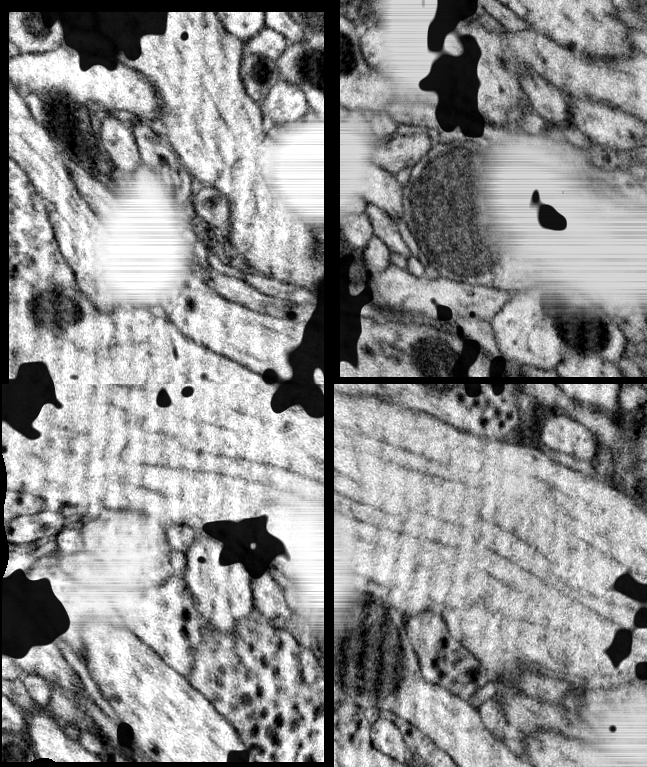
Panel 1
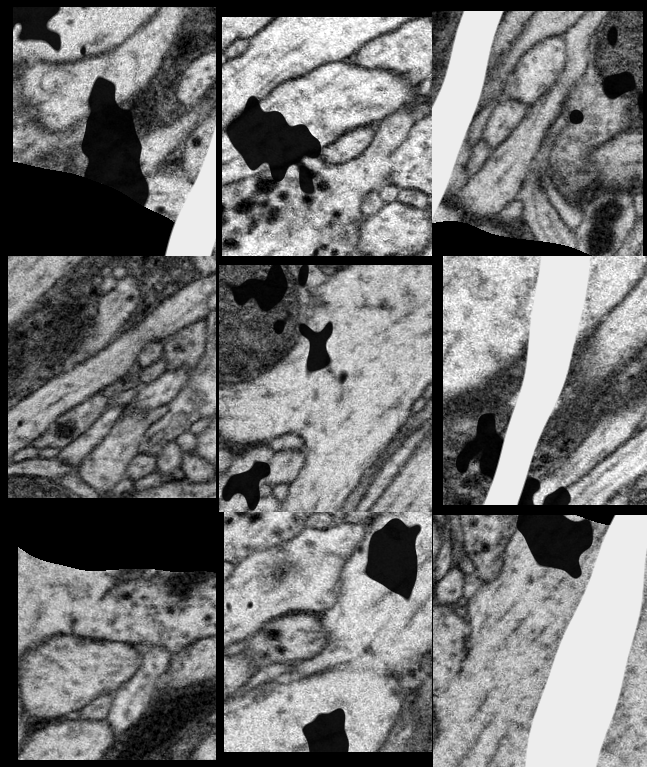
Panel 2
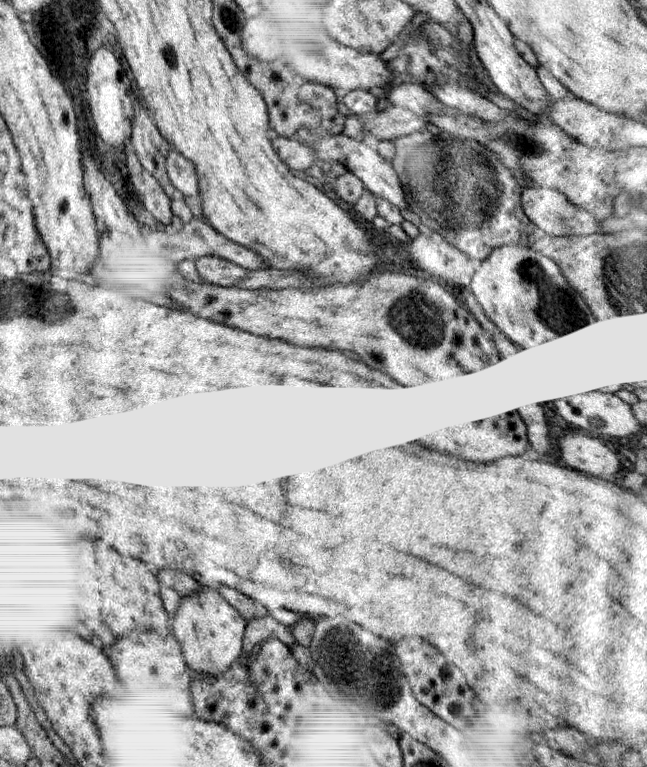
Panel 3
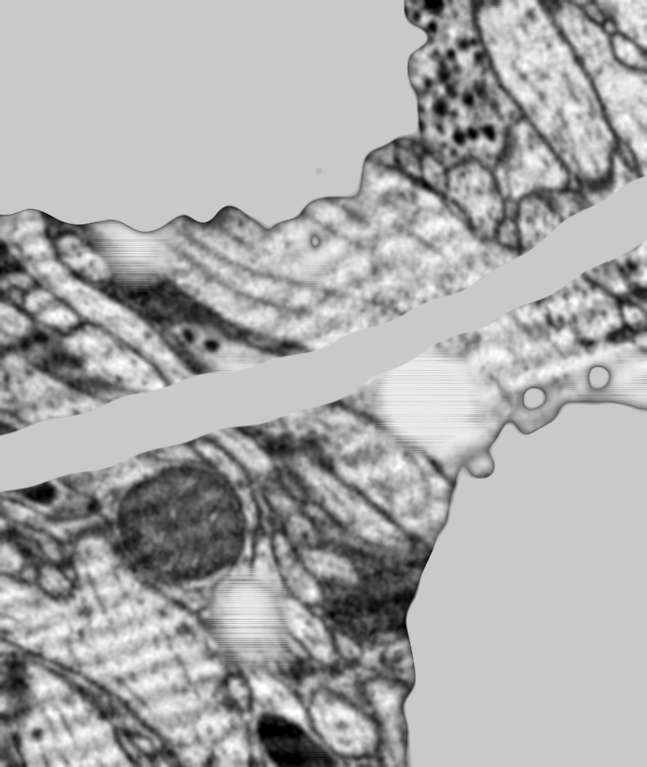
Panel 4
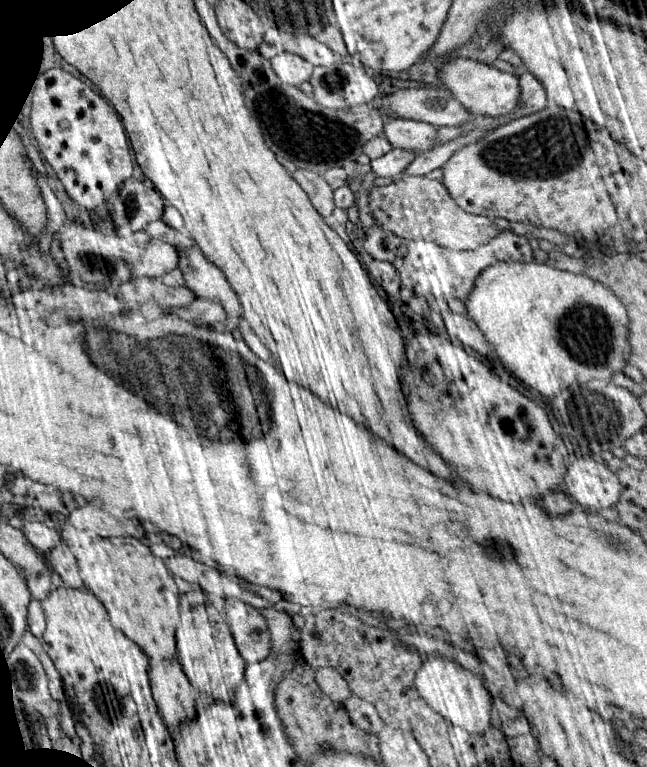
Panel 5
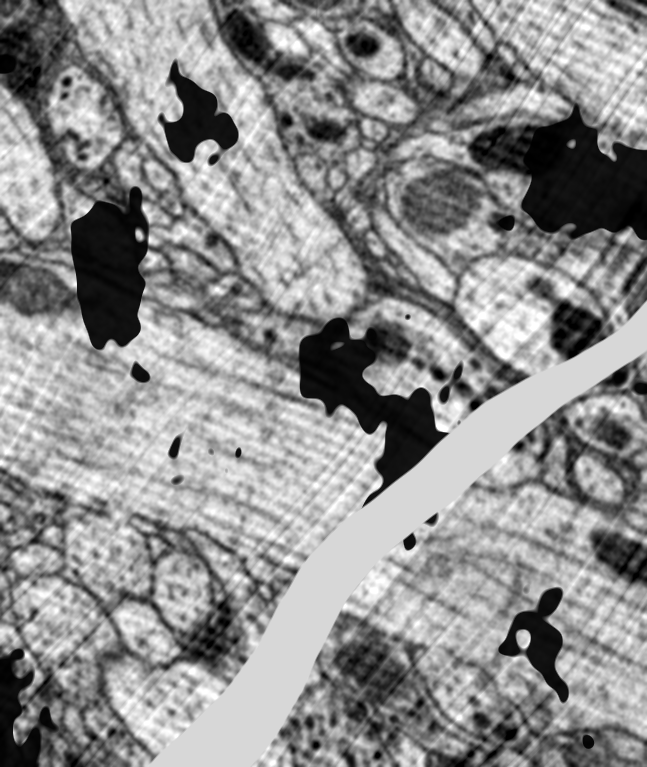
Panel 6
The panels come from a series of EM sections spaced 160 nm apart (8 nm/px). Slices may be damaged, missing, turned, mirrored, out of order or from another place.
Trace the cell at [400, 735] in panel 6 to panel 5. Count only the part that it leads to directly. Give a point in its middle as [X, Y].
[402, 755]

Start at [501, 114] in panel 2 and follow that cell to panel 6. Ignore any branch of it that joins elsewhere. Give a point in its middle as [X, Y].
[617, 425]

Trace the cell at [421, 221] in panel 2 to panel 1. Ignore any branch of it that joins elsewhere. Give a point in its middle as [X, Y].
[221, 586]

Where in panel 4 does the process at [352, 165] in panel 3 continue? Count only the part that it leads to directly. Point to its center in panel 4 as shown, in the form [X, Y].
[310, 630]

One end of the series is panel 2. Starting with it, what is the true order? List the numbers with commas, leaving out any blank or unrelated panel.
2, 4, 1, 3, 6, 5

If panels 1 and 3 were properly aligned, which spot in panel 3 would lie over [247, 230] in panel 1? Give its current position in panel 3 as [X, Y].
[233, 200]

